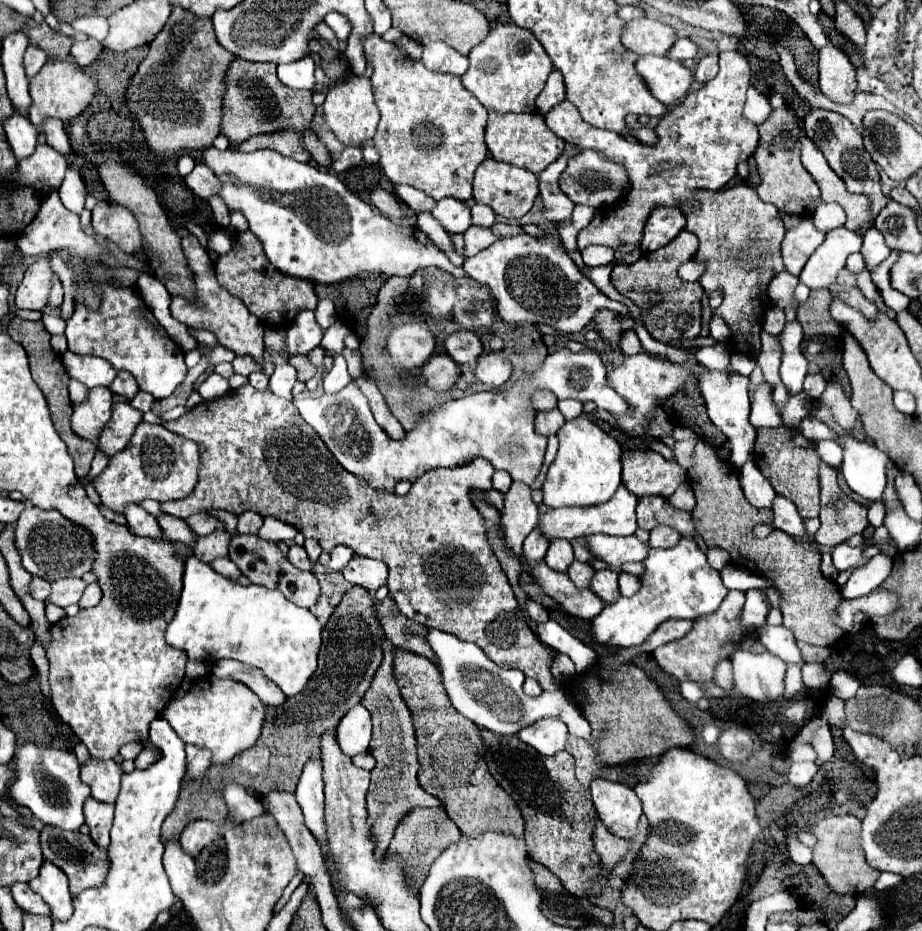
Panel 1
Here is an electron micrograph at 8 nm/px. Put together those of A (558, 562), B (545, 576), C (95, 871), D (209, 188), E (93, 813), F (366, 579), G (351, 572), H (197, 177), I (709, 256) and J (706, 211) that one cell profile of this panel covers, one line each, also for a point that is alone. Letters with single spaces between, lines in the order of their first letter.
A
B
C
D H
E
F G
I J

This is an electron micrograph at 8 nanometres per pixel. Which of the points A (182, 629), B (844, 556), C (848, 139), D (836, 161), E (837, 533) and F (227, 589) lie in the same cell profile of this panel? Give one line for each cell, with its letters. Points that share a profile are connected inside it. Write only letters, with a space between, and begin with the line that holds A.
A F
B
C D
E

